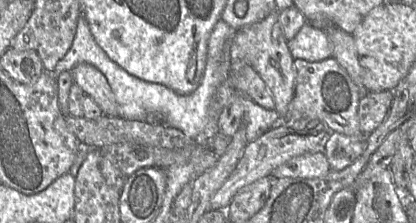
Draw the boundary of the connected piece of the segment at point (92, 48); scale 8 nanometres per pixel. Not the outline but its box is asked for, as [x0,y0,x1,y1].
[54,16,237,140]

